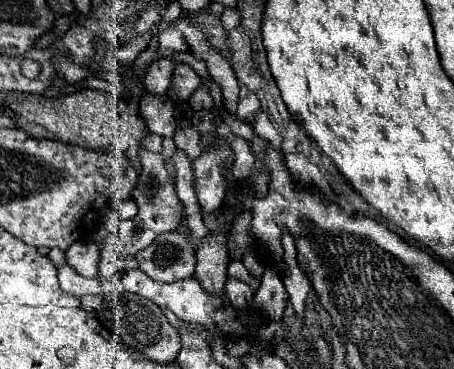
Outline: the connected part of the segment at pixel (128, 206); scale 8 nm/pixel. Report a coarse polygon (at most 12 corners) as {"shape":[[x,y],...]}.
{"shape":[[134,199],[116,205],[120,221],[132,219],[138,213]]}

